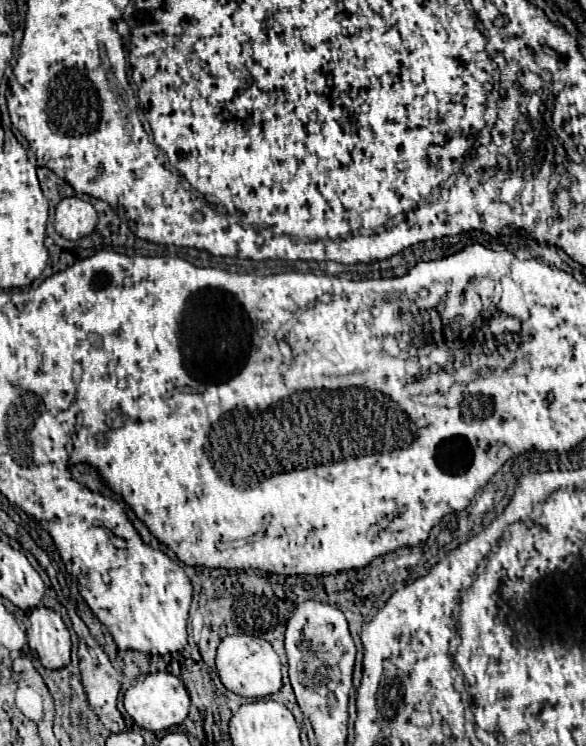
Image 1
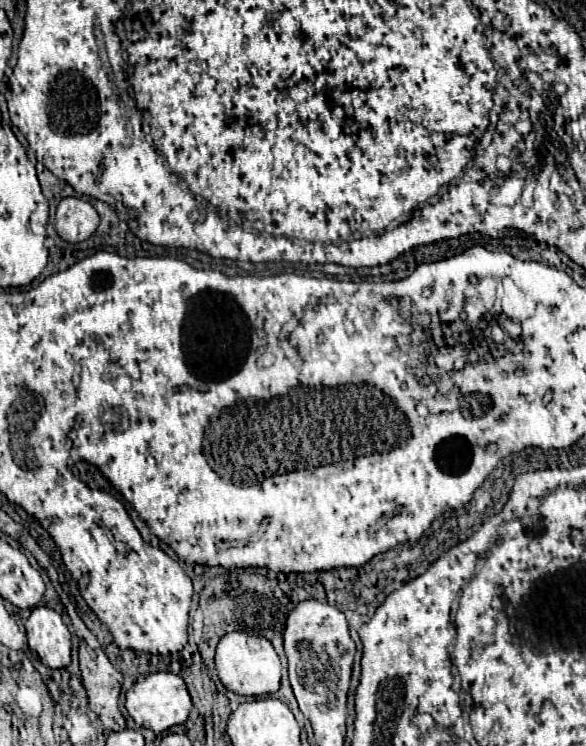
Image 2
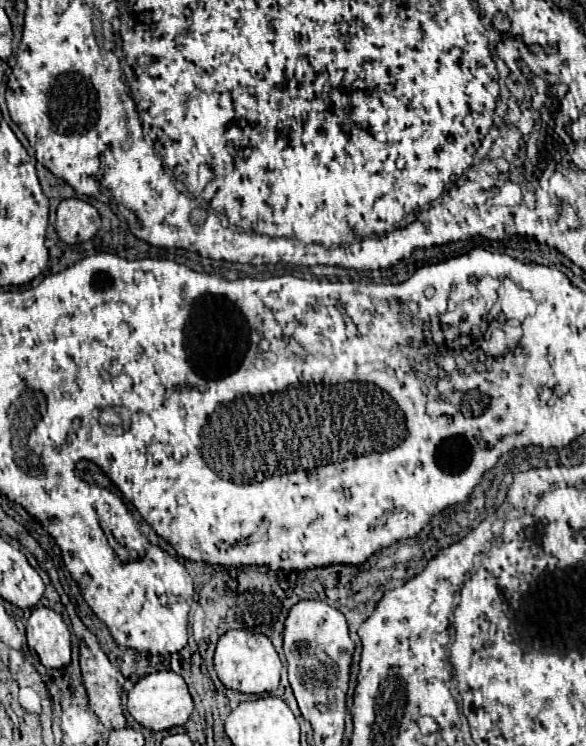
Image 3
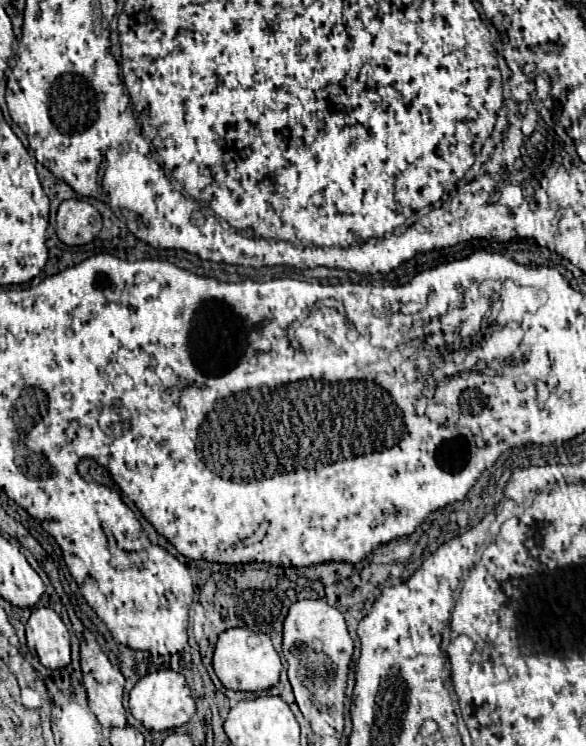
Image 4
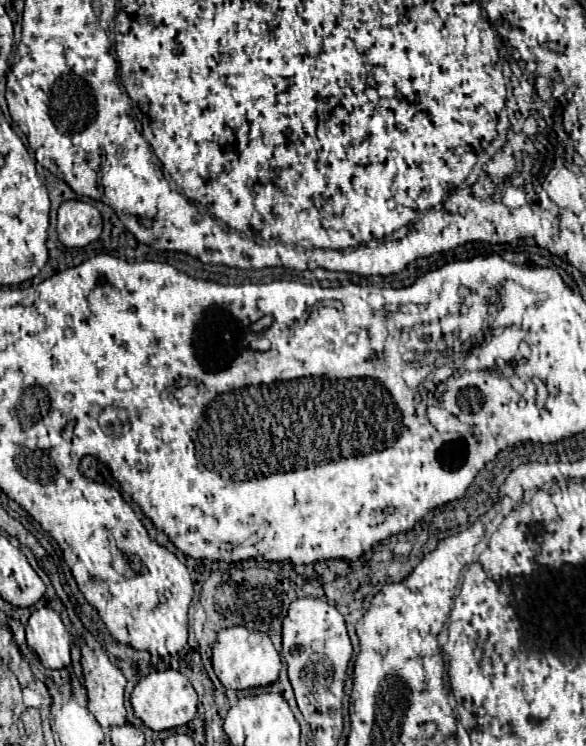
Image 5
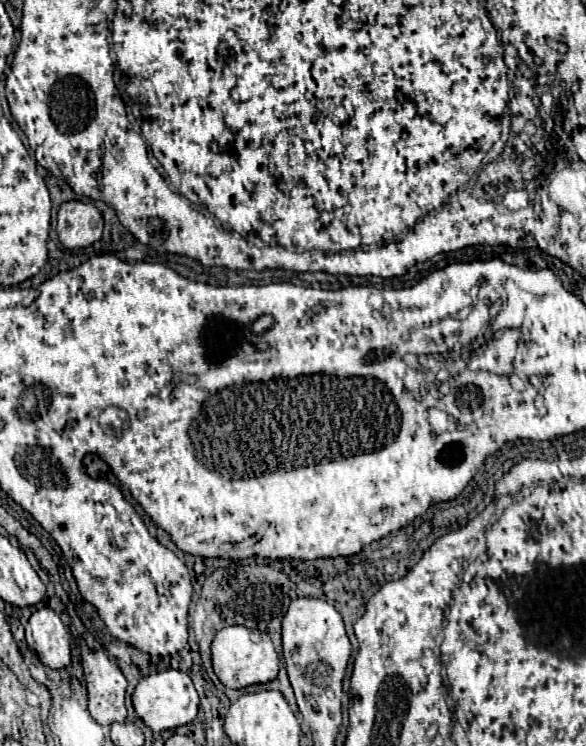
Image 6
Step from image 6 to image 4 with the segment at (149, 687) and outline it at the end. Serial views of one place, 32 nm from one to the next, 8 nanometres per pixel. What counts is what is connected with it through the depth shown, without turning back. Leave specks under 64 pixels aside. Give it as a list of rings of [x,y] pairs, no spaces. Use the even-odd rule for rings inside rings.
[[[162,670],[162,672],[152,672],[144,676],[132,690],[130,690],[130,712],[132,716],[142,722],[150,730],[168,730],[168,728],[178,728],[186,724],[192,714],[196,712],[196,700],[186,684],[186,678],[182,674],[176,674],[174,670]]]

